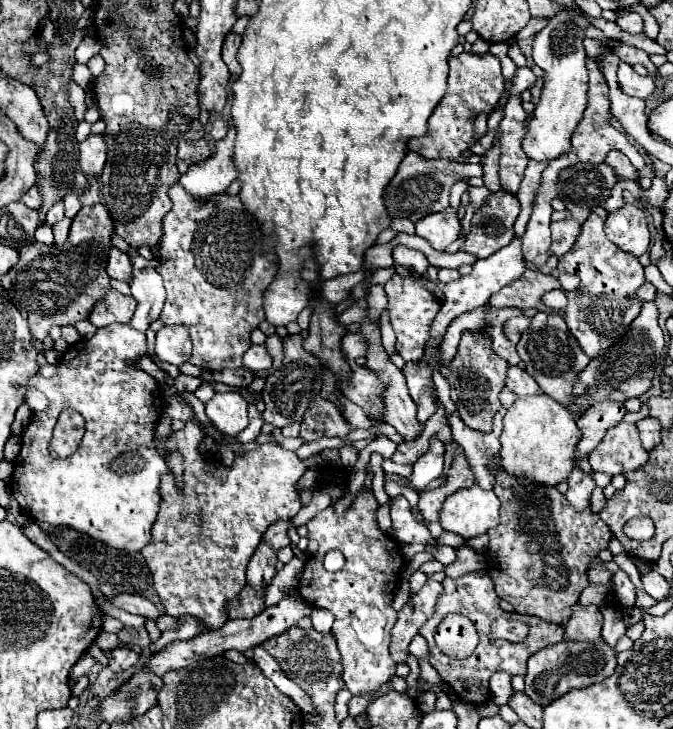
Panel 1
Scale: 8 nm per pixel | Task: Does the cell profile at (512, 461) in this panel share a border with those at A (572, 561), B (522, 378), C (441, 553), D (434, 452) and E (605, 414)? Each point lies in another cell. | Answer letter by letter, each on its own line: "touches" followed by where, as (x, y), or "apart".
A: touches (524, 480)
B: touches (531, 395)
C: apart
D: apart
E: touches (580, 437)

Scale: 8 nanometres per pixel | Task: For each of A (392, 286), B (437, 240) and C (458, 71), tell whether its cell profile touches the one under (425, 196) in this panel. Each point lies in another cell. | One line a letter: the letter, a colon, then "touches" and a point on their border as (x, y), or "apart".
A: apart
B: touches (432, 213)
C: touches (430, 159)

